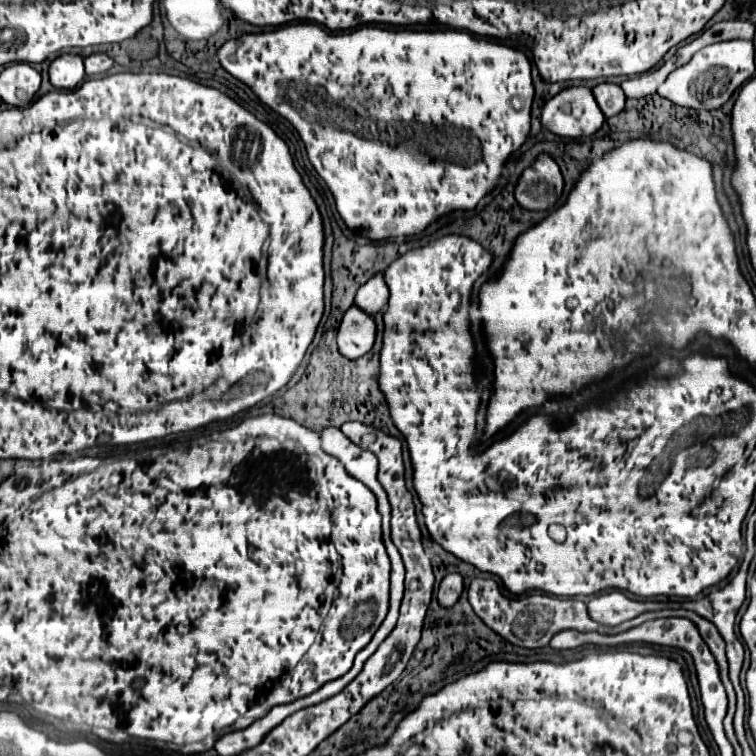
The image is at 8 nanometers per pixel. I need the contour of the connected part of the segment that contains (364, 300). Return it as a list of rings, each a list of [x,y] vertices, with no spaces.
[[[376,274],[364,286],[358,288],[354,304],[360,310],[364,310],[366,314],[370,314],[370,316],[374,316],[374,314],[378,314],[380,310],[386,308],[386,304],[388,304],[388,290],[386,290],[386,282],[384,282],[382,274]]]

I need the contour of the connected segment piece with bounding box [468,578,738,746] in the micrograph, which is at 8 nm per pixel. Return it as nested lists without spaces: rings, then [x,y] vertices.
[[[474,578],[470,582],[470,588],[468,588],[468,600],[476,612],[476,616],[488,626],[492,628],[496,634],[500,634],[504,640],[508,640],[510,644],[514,646],[520,646],[520,648],[542,648],[550,642],[550,638],[562,630],[578,630],[578,632],[600,632],[600,634],[617,634],[624,632],[638,625],[644,624],[646,620],[656,620],[656,618],[670,618],[670,616],[680,616],[680,618],[688,618],[690,622],[696,624],[696,628],[700,630],[700,636],[702,640],[708,644],[712,656],[716,658],[716,664],[718,664],[718,670],[720,670],[720,680],[726,688],[726,694],[728,694],[728,714],[724,718],[724,730],[726,730],[726,736],[730,738],[730,744],[736,746],[738,740],[734,736],[734,728],[732,728],[732,718],[734,718],[734,710],[736,710],[736,696],[734,696],[734,688],[730,684],[730,678],[728,678],[728,662],[726,662],[726,654],[724,654],[724,642],[722,642],[722,636],[718,634],[718,630],[714,630],[714,626],[710,626],[710,622],[706,622],[704,618],[698,618],[698,614],[690,612],[690,610],[660,610],[660,612],[646,612],[646,614],[640,614],[638,618],[623,622],[615,627],[602,626],[598,622],[594,622],[588,612],[586,612],[586,604],[582,600],[576,600],[576,598],[568,598],[568,600],[560,600],[560,598],[552,598],[548,594],[530,594],[530,596],[520,596],[520,598],[506,598],[498,584],[494,580],[486,580],[486,578]]]

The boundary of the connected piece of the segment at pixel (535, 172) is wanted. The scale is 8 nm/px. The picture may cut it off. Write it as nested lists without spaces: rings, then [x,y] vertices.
[[[540,154],[536,162],[524,170],[514,196],[526,210],[550,210],[560,200],[562,190],[564,178],[558,164],[548,154]]]

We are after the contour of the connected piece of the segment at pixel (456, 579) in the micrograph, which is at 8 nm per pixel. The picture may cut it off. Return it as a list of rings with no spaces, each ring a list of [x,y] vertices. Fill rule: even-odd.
[[[448,574],[439,585],[437,599],[444,608],[452,608],[462,594],[462,576]]]

